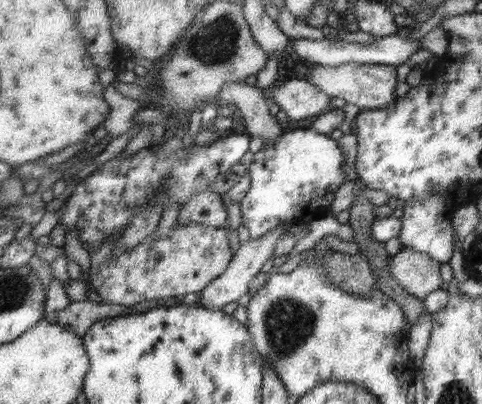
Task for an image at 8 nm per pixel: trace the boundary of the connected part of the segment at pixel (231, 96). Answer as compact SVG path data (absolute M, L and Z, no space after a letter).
M245 81L226 83L218 103L235 104L246 123L250 137L262 138L265 144L274 144L286 131L286 126L270 114L271 105L266 101L261 89L246 84Z

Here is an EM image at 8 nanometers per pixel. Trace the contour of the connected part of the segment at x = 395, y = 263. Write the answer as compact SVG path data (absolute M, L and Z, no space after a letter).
M402 247L396 255L391 256L389 272L393 280L406 292L421 301L440 288L446 286L441 278L441 263L410 247Z

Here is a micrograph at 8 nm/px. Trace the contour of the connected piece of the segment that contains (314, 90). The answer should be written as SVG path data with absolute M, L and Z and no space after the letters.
M292 76L278 87L271 87L272 100L292 120L308 116L319 116L331 108L331 97L322 92L314 83Z

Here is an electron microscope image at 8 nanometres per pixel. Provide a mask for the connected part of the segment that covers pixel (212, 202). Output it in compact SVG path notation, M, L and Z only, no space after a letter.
M211 184L192 194L190 199L181 206L178 224L185 226L190 222L225 228L227 226L227 208L223 204L223 198Z

